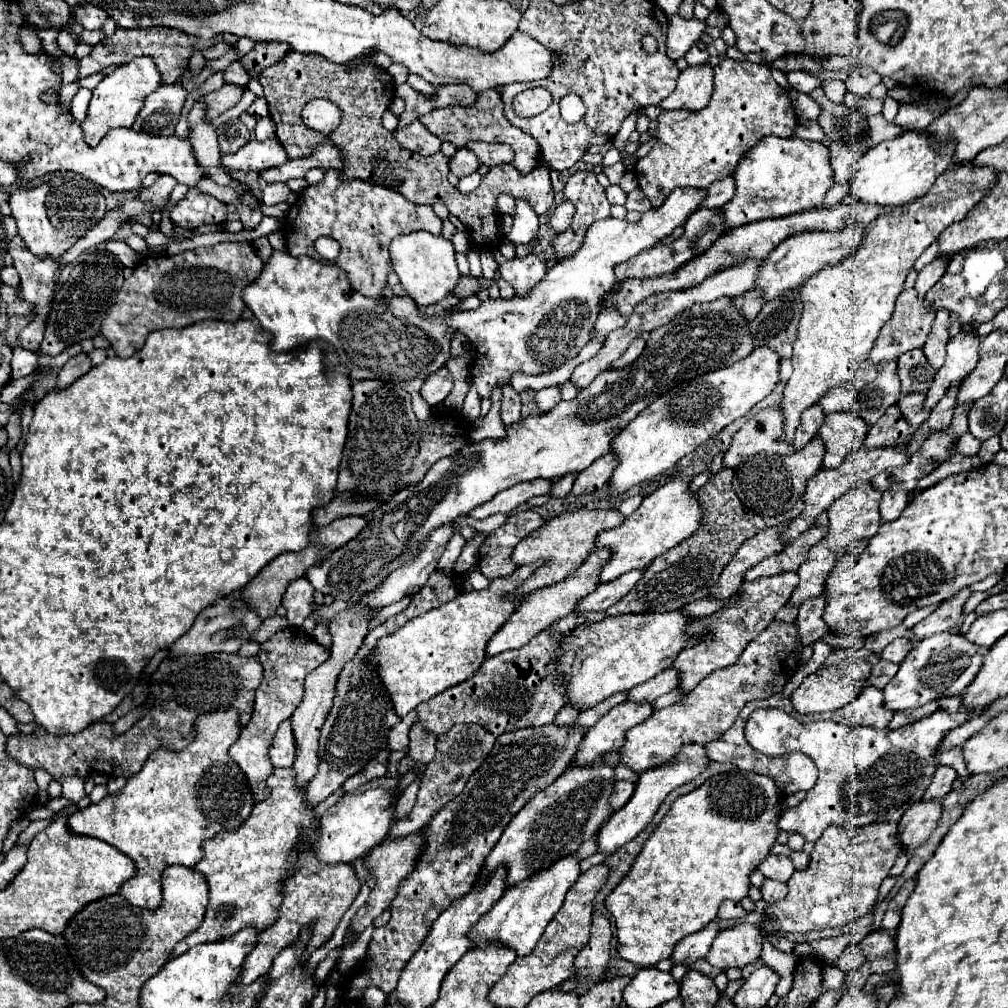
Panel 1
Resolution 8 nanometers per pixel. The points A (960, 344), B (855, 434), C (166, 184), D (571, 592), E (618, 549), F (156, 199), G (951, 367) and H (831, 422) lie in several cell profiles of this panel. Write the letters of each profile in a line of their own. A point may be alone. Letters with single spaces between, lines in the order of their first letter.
A G
B H
C F
D
E

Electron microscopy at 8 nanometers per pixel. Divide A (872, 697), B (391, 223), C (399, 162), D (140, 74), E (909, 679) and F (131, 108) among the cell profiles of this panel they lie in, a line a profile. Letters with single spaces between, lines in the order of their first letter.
A
B
C
D F
E

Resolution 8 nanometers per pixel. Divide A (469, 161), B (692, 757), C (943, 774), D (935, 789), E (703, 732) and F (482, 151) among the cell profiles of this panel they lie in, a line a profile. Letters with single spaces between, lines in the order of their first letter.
A
B
C D
E
F

